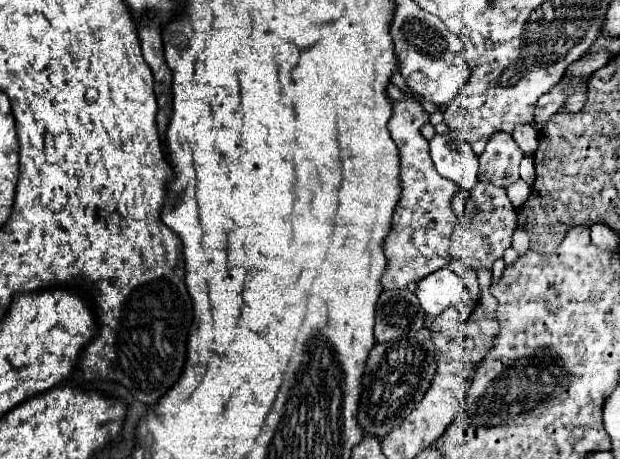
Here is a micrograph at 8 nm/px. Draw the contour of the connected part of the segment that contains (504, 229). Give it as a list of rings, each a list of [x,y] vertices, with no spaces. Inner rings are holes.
[[[477,183],[465,201],[465,211],[457,219],[457,229],[451,233],[449,257],[463,261],[475,273],[479,269],[489,269],[497,259],[503,257],[505,249],[511,247],[511,237],[517,229],[517,213],[509,203],[507,191],[491,183]]]

